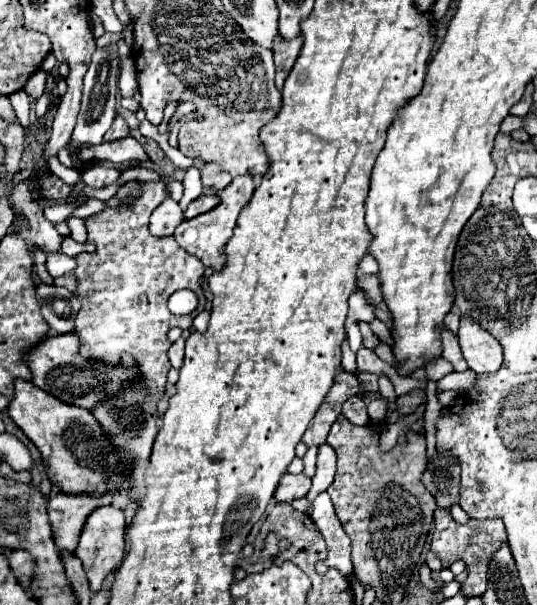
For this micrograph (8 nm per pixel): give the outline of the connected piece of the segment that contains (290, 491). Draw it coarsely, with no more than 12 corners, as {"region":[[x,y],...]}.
{"region":[[285,473],[277,485],[277,503],[301,499],[311,489],[311,479]]}

